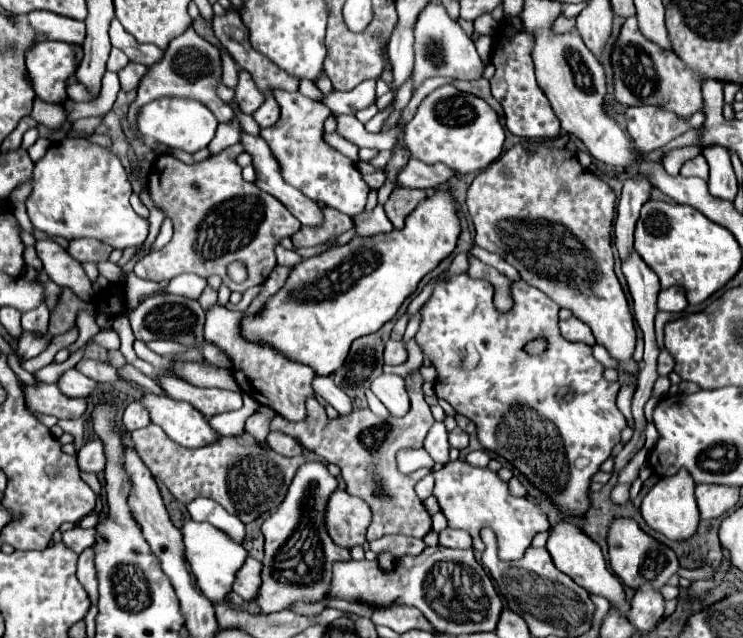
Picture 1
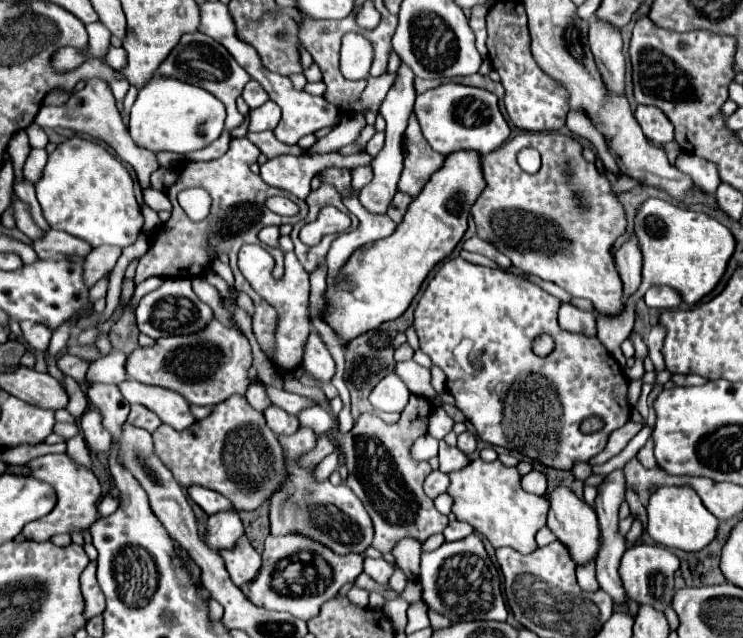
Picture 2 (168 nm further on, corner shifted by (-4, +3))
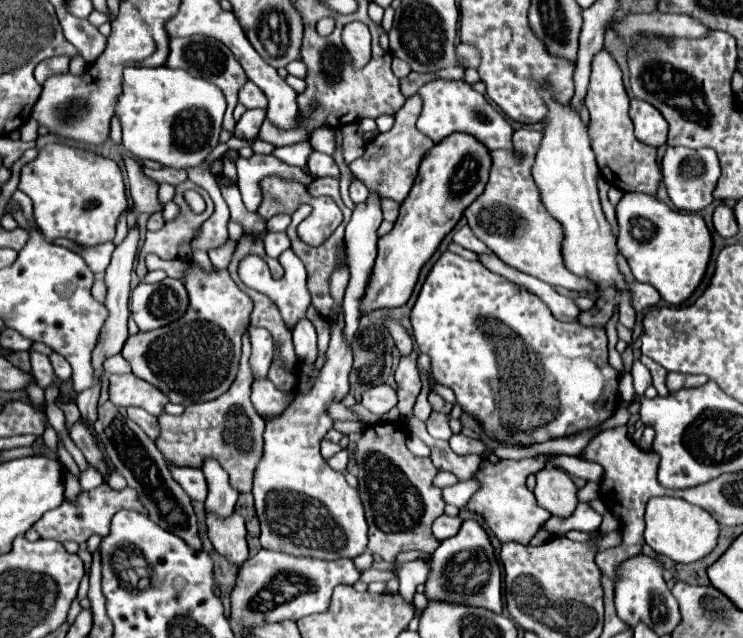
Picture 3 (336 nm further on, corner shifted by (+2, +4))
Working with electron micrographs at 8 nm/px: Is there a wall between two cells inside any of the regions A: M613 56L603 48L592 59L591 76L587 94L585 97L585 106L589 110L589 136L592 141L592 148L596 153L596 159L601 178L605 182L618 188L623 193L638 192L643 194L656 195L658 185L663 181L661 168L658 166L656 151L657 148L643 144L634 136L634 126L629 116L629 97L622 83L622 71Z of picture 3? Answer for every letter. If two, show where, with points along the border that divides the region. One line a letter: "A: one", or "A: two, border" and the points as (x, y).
A: one

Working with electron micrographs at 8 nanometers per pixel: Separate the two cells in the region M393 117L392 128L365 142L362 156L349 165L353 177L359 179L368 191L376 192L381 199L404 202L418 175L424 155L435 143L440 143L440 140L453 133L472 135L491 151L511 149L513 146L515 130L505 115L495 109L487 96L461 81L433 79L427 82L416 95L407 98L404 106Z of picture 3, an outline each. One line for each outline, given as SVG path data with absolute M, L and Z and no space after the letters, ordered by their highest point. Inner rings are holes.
M435 80L427 82L419 89L418 95L422 99L421 114L417 127L434 143L453 133L465 133L476 137L488 149L511 149L514 129L503 113L495 109L487 96L478 93L471 85L461 81Z
M418 93L407 98L404 106L393 115L392 128L388 132L378 134L373 140L365 142L362 156L349 165L353 177L359 179L368 191L376 192L381 199L404 202L418 175L424 155L435 145L434 141L424 133L420 133L417 127L422 106L422 99Z

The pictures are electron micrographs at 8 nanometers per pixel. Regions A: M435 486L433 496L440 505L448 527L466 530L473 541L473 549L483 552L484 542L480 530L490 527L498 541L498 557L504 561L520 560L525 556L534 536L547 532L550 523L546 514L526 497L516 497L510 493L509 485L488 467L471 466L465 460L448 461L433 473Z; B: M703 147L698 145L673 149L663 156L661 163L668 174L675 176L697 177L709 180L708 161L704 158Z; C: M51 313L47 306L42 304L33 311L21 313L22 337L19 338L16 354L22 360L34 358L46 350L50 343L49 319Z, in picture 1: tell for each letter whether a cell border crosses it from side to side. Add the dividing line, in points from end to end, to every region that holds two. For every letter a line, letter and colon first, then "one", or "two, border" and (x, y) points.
A: one
B: two, border (700, 154), (688, 159), (680, 167), (679, 173)
C: two, border (23, 332), (36, 335), (48, 335)

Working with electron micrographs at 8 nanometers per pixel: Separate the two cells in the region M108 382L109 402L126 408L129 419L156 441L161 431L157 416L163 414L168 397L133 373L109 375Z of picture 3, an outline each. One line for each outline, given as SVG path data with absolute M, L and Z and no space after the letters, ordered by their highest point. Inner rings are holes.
M133 373L109 375L108 382L109 402L112 404L126 409L138 407L156 417L163 414L168 397L156 386L141 380Z
M129 407L127 413L129 419L134 421L135 424L138 424L144 430L145 434L150 437L150 440L157 440L161 429L156 415L152 415L138 407Z

